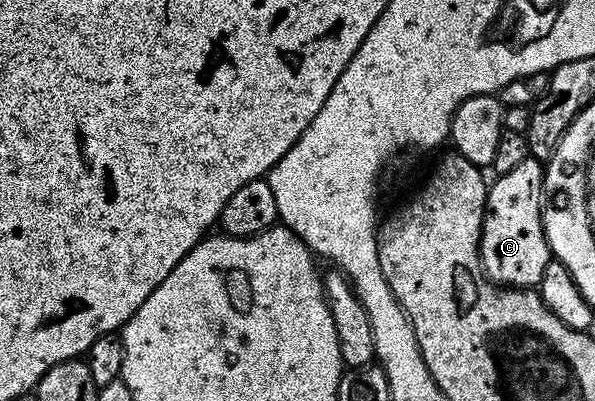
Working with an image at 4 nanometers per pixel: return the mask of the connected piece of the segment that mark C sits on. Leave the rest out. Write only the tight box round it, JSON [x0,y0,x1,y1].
[480,158,553,290]

